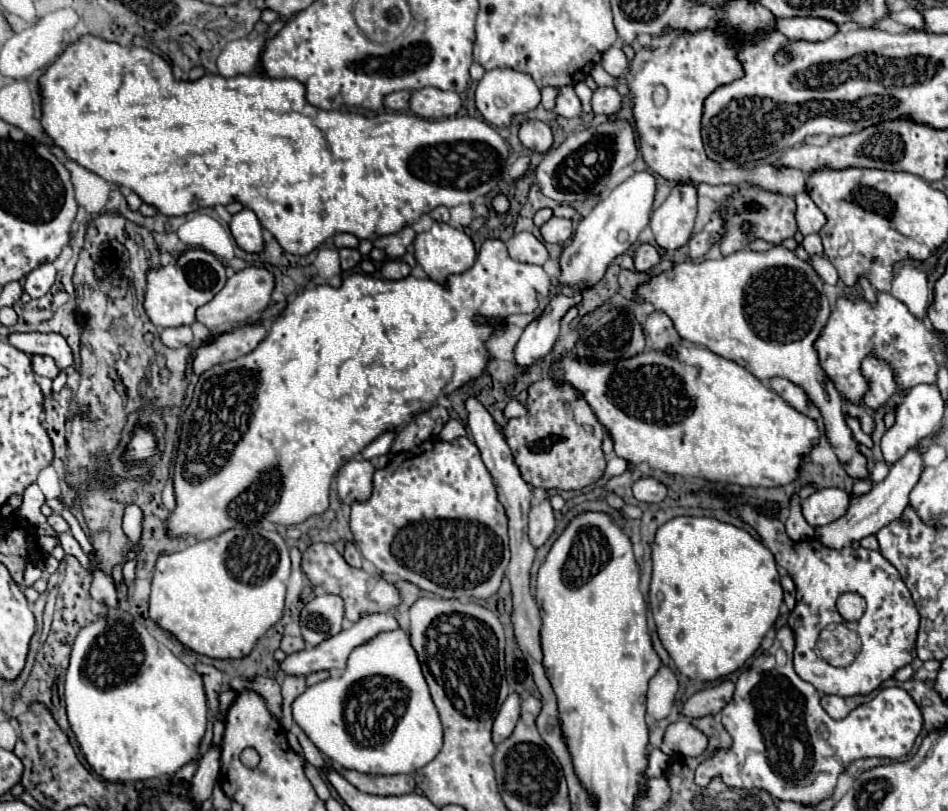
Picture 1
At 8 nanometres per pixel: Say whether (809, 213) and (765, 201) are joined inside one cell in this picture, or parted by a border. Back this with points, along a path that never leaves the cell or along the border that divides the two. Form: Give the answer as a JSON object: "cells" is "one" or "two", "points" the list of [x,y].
{"cells":"two","points":[[795,196],[795,202],[797,205],[797,211],[795,216],[797,219],[799,231]]}

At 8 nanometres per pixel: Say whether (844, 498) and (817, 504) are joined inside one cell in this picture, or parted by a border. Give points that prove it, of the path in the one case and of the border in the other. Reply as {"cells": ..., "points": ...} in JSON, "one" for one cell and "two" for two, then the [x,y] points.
{"cells":"one","points":[[815,502]]}

